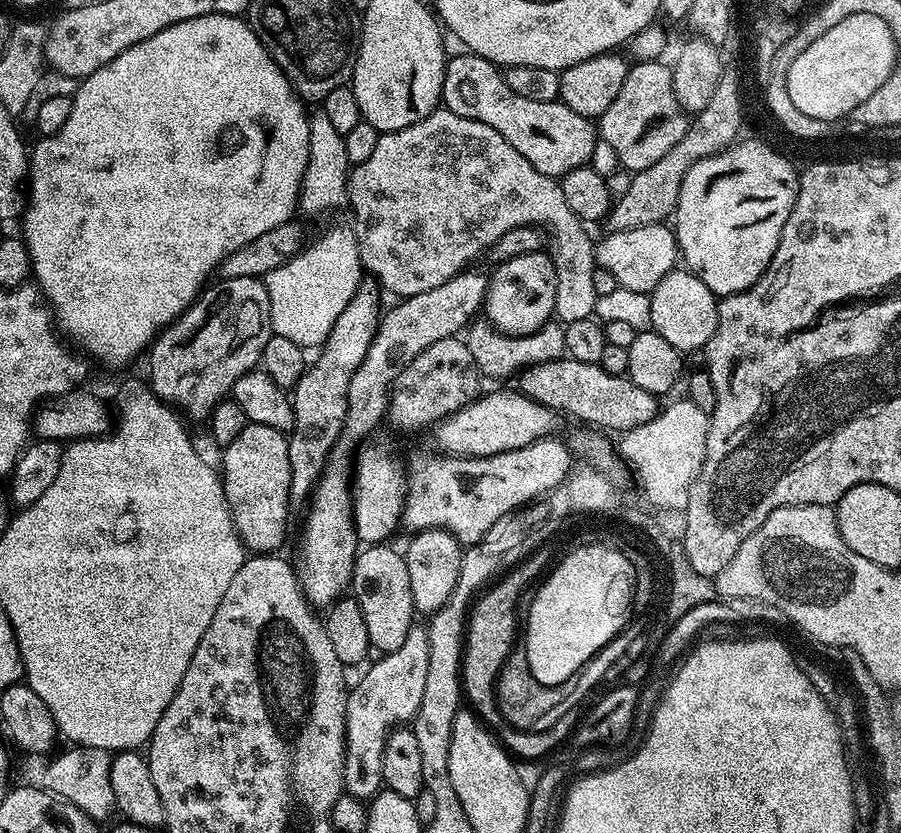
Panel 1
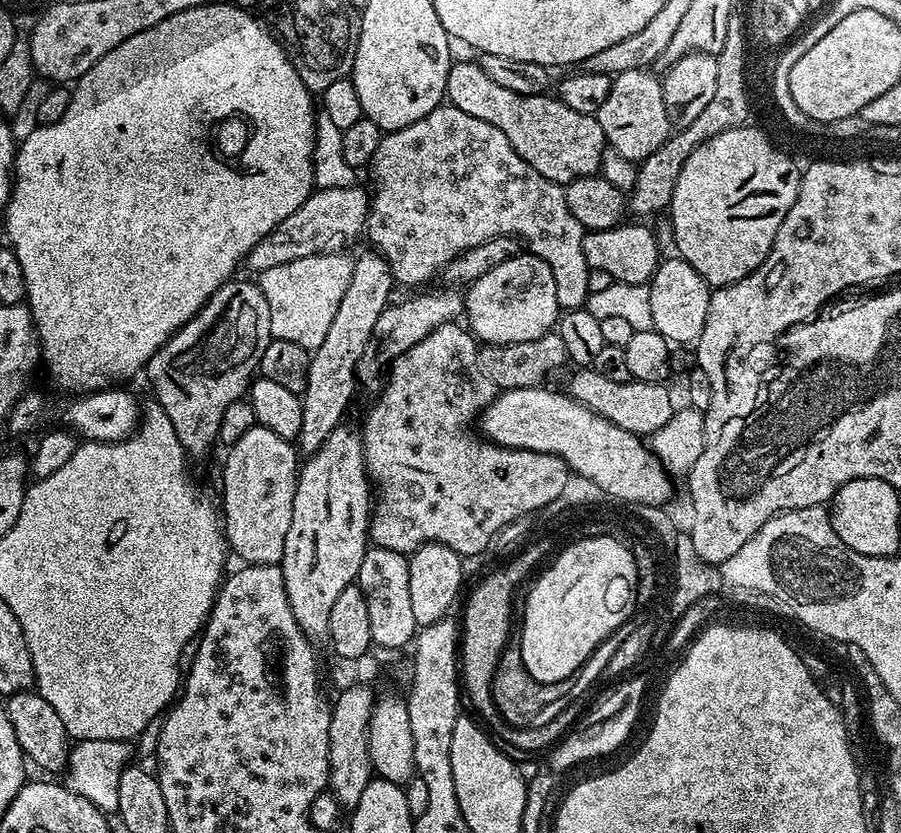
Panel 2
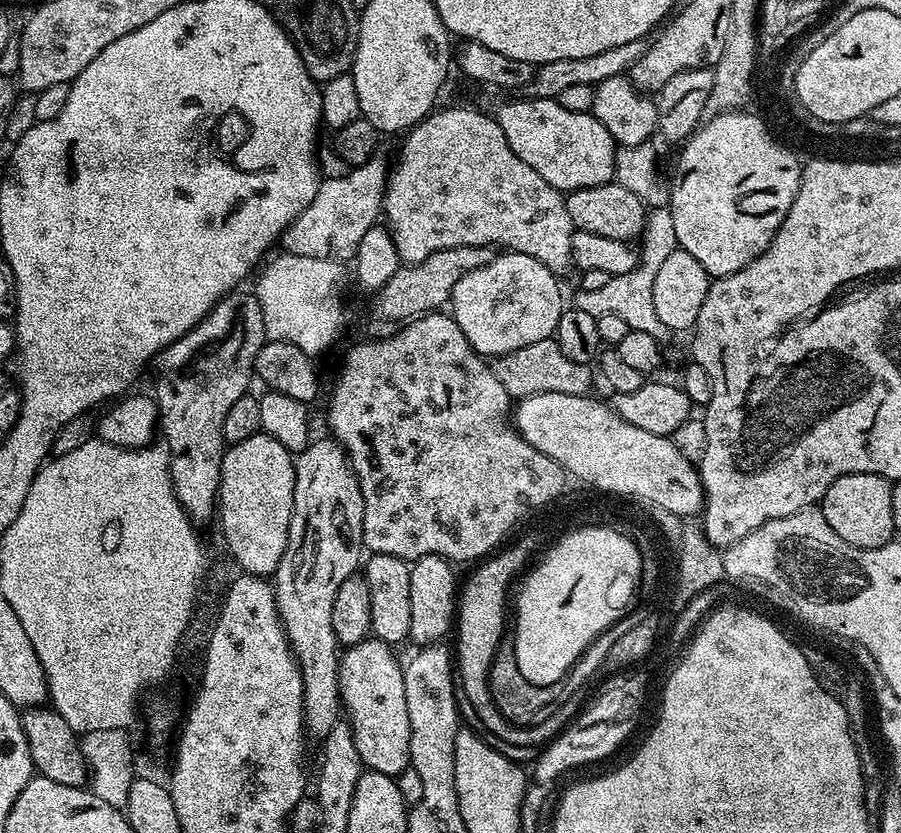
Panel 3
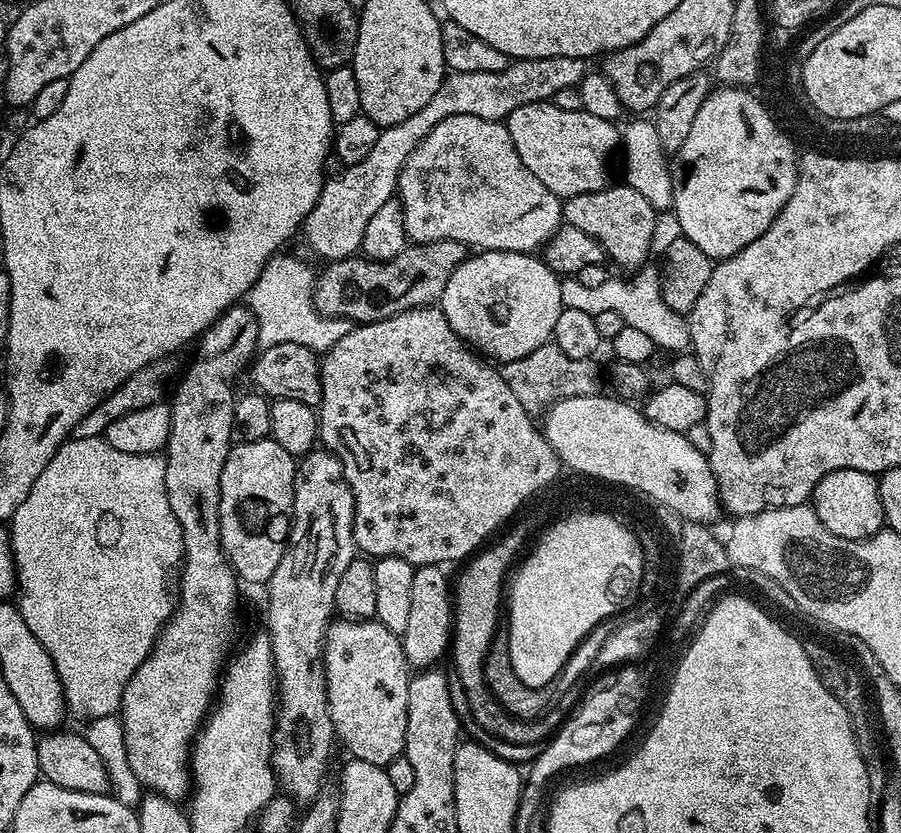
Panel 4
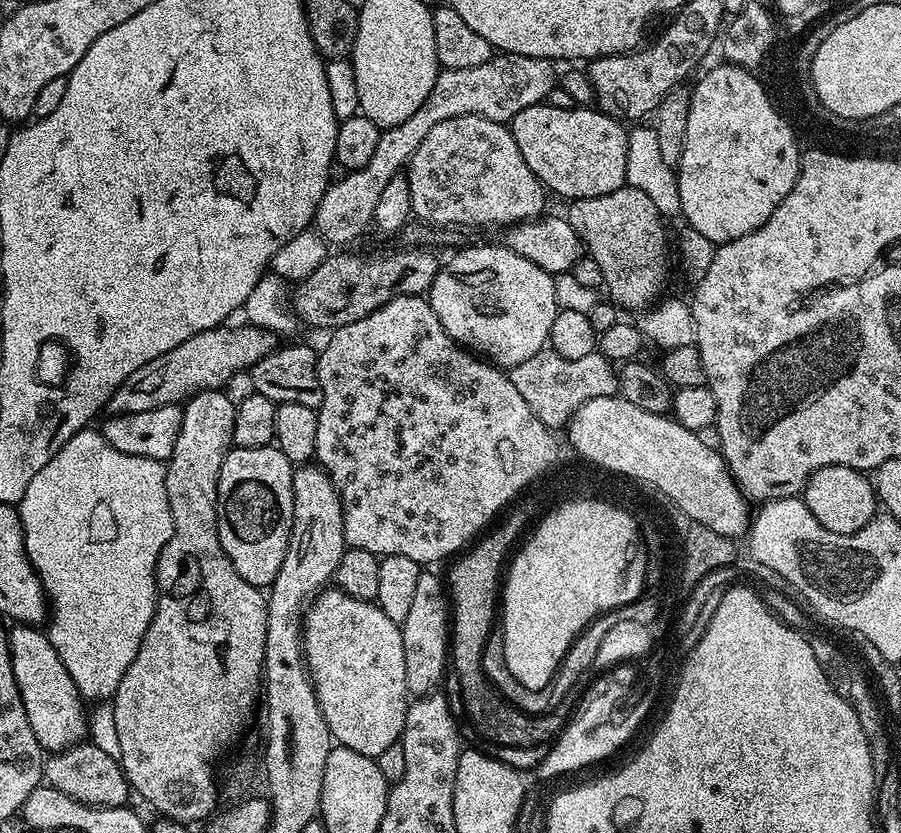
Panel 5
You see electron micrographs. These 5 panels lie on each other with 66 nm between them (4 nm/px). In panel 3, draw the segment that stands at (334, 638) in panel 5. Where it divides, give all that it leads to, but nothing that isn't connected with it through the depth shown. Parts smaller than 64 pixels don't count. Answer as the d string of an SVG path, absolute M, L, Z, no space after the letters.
M375 638L345 647L340 656L340 702L352 725L354 744L365 769L398 777L410 767L410 710L406 710L406 682L393 645Z

